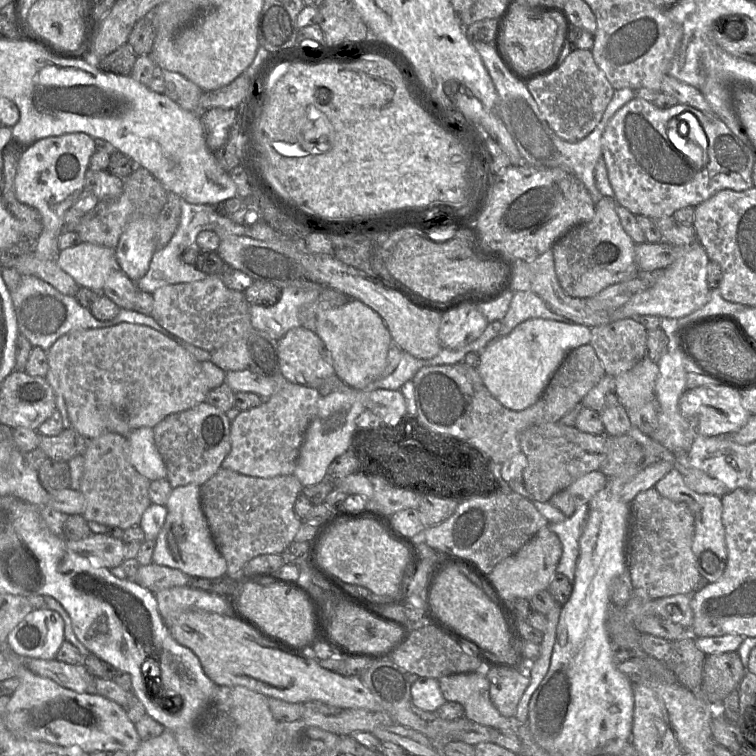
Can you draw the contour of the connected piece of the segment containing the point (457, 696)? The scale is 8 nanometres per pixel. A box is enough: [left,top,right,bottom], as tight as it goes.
[438,672,517,734]

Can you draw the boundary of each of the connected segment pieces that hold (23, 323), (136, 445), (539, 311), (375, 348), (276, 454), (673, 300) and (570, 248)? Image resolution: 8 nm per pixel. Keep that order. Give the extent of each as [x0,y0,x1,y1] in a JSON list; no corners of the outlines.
[[1,267,210,362],[126,428,167,481],[496,291,568,336],[315,299,393,390],[221,381,318,478],[611,242,711,321],[552,197,641,297]]

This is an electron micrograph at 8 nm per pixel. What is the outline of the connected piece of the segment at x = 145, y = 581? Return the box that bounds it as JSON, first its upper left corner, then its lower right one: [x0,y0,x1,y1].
[136,563,191,593]

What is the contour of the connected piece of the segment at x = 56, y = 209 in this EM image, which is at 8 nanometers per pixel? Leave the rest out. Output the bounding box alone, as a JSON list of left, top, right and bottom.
[15,133,95,260]

